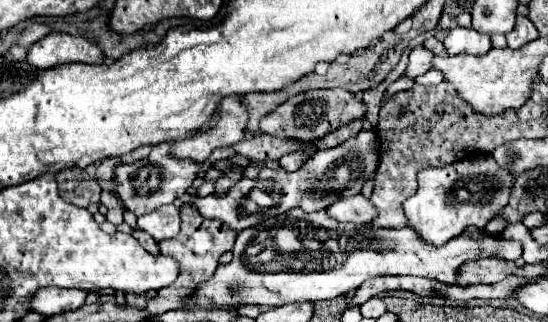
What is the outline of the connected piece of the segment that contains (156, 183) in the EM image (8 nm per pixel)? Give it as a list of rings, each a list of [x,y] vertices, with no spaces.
[[[161,143],[153,147],[147,159],[135,163],[121,163],[115,167],[115,191],[123,205],[133,211],[137,217],[155,211],[163,205],[173,203],[177,197],[187,193],[193,179],[197,177],[199,165],[191,159],[175,159],[169,155],[169,143]]]

